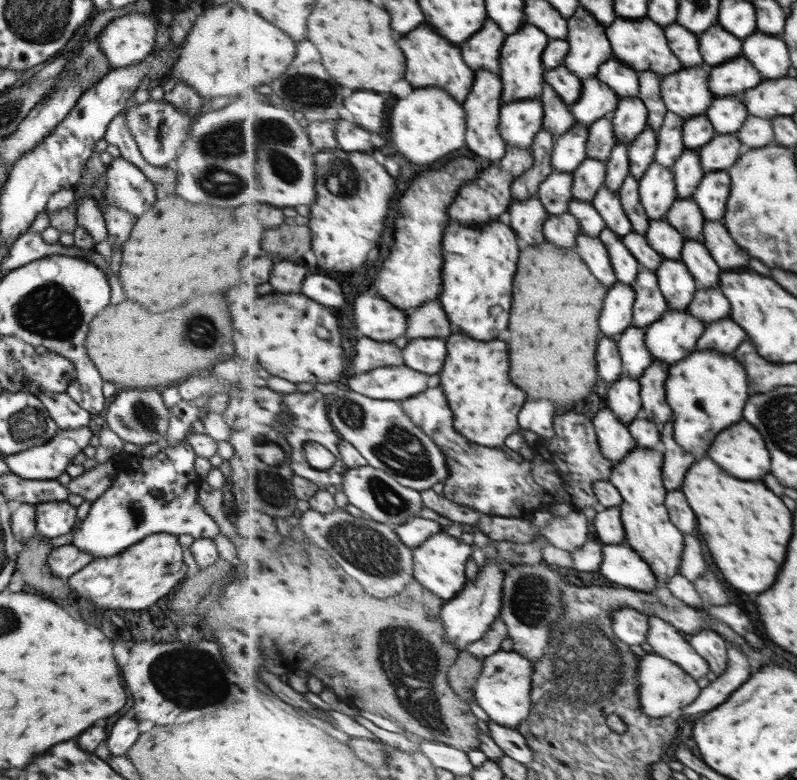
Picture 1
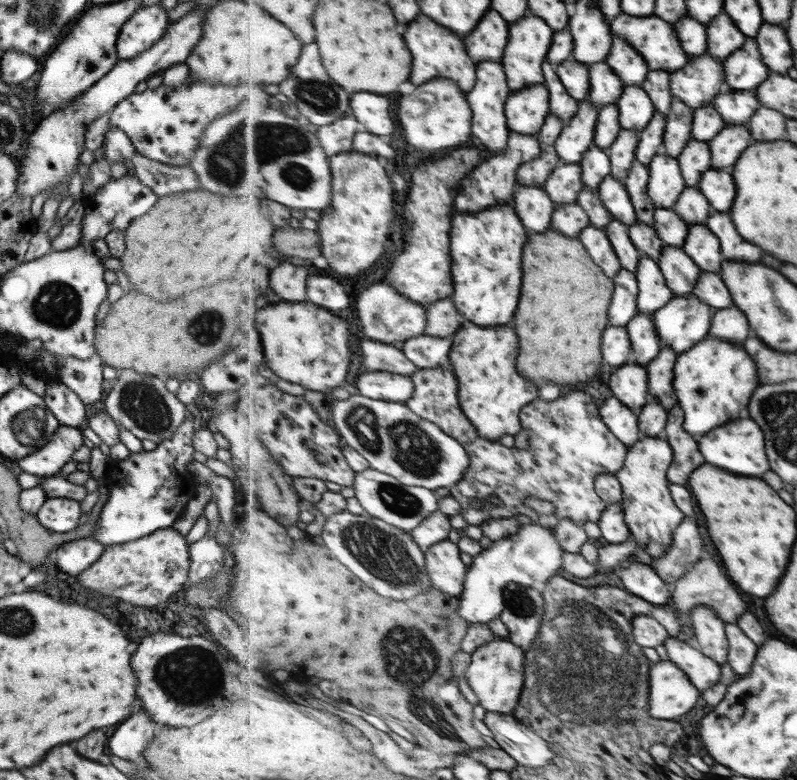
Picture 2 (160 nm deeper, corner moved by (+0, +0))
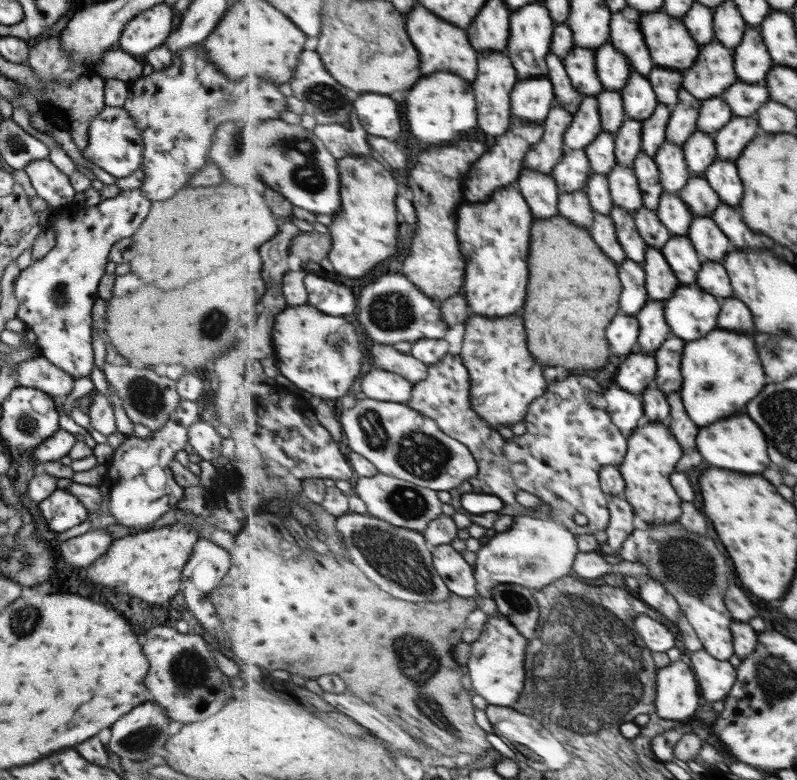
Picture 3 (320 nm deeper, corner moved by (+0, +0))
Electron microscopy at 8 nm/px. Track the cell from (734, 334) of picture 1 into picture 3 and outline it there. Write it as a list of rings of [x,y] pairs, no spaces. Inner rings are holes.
[[[735,296],[721,301],[719,328],[731,331],[756,331],[752,310]]]

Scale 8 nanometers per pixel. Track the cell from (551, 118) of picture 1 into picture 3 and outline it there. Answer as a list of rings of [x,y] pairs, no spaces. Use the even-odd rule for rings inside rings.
[[[551,53],[548,56],[548,67],[550,68],[549,77],[556,88],[557,103],[575,114],[580,110],[582,100],[585,96],[573,86],[573,81],[569,76],[564,59],[555,53]]]

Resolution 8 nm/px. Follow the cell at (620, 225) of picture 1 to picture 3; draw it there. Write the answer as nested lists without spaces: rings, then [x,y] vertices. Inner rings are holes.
[[[617,164],[608,174],[607,180],[614,205],[621,205],[629,213],[636,213],[643,207],[643,194],[634,168]]]

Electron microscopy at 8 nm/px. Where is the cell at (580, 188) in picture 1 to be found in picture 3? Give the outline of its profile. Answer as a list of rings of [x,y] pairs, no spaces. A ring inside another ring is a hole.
[[[601,131],[595,142],[586,148],[593,172],[608,175],[618,164],[616,155],[616,135]]]

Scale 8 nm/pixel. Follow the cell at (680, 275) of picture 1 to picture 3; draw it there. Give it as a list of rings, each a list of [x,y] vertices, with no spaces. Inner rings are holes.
[[[672,235],[662,252],[681,285],[697,283],[704,260],[697,254],[691,237]]]

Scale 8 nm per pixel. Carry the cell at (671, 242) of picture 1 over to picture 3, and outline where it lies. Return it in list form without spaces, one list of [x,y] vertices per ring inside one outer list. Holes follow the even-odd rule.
[[[664,193],[657,214],[673,235],[681,236],[689,234],[695,218],[692,210],[678,194]]]

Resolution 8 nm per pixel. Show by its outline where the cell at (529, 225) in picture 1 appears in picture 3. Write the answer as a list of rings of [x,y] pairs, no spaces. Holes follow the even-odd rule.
[[[525,168],[517,184],[523,197],[528,201],[535,220],[549,220],[560,215],[559,186],[553,174]]]

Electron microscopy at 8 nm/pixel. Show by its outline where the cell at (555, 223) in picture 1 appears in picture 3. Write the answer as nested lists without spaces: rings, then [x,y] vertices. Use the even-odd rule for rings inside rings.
[[[585,189],[573,194],[560,194],[558,208],[561,216],[579,228],[590,230],[595,223],[596,212]]]

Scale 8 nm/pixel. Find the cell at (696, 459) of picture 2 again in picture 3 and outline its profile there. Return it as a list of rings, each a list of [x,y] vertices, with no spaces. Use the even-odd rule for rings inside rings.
[[[672,392],[668,394],[672,413],[668,421],[668,425],[677,437],[681,448],[684,449],[684,455],[681,457],[681,464],[677,464],[679,472],[687,472],[693,466],[699,466],[703,462],[703,456],[697,450],[697,434],[699,434],[699,426],[693,422],[689,416],[688,410],[684,405],[682,392]]]

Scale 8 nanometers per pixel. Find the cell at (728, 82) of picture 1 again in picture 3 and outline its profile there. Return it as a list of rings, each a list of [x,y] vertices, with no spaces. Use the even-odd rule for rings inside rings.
[[[747,27],[743,40],[739,47],[734,49],[736,55],[736,73],[742,81],[749,84],[757,84],[765,82],[769,71],[774,67],[774,60],[767,48],[765,39],[763,38],[762,28]]]

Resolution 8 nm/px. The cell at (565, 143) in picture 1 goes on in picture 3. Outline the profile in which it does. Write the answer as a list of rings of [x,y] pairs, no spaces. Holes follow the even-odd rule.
[[[585,96],[580,110],[574,114],[572,126],[564,136],[566,149],[586,149],[595,142],[597,135],[602,131],[602,118],[600,113],[600,100],[596,96]]]

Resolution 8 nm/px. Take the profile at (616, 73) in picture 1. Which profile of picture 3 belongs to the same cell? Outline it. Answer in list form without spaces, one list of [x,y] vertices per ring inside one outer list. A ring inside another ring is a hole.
[[[629,6],[623,11],[612,13],[611,40],[620,52],[627,56],[633,71],[649,76],[657,65],[651,58],[649,46],[639,28],[641,17],[641,12]]]

